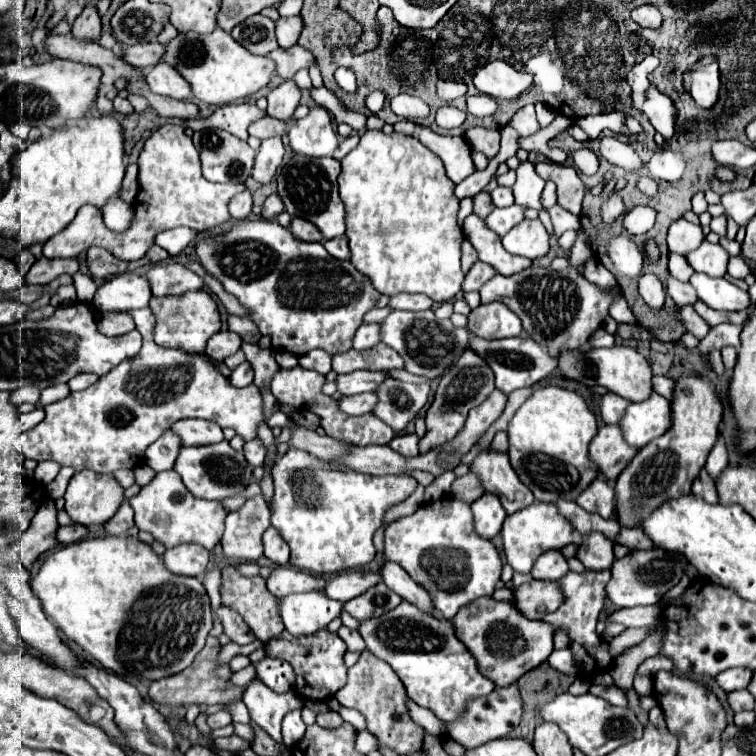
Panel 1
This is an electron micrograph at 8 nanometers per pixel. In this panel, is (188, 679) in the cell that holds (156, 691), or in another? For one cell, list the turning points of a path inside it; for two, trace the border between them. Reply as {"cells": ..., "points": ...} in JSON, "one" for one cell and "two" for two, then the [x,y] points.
{"cells":"one","points":[[172,691]]}

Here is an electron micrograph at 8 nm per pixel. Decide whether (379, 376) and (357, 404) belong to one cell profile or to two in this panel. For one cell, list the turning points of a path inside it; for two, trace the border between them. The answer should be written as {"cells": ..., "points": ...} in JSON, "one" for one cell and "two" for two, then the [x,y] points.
{"cells":"two","points":[[343,396],[352,396],[359,395],[360,393],[375,392]]}

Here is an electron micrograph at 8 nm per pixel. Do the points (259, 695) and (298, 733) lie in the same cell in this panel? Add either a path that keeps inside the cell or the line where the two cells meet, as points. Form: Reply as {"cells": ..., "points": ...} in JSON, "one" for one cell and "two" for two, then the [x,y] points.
{"cells":"two","points":[[286,749],[283,740],[283,735],[281,734],[282,721],[284,720],[284,717],[288,713],[290,713],[290,711],[301,710]]}

